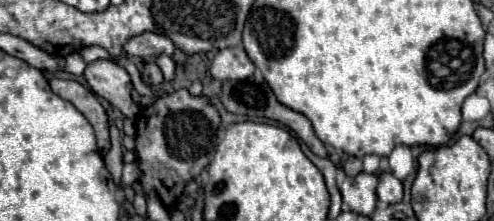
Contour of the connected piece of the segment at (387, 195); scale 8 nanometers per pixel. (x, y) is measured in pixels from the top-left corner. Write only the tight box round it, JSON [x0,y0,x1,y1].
[378,173,404,203]

